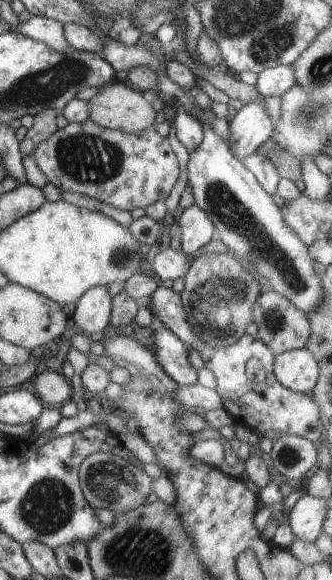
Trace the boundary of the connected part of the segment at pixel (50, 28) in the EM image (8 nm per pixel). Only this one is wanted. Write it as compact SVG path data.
M32 17L27 22L19 22L17 30L28 38L47 44L53 51L65 54L71 47L67 41L64 25L46 17Z

